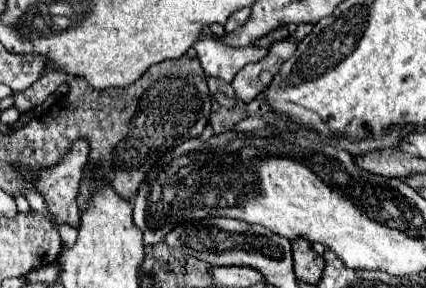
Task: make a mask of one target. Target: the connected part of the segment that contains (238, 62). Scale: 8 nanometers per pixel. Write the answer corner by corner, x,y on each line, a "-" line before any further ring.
210,37
198,39
194,49
198,53
198,59
200,59
206,75
220,77
228,83
248,63
258,63
258,61
268,57
268,47
248,45
248,47
234,49
234,47
224,47

